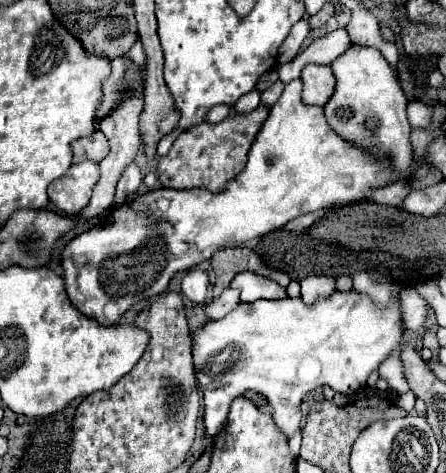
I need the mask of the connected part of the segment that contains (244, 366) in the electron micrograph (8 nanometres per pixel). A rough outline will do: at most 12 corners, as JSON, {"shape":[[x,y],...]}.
{"shape":[[401,296],[241,304],[193,336],[205,434],[247,390],[285,438],[403,346]]}

